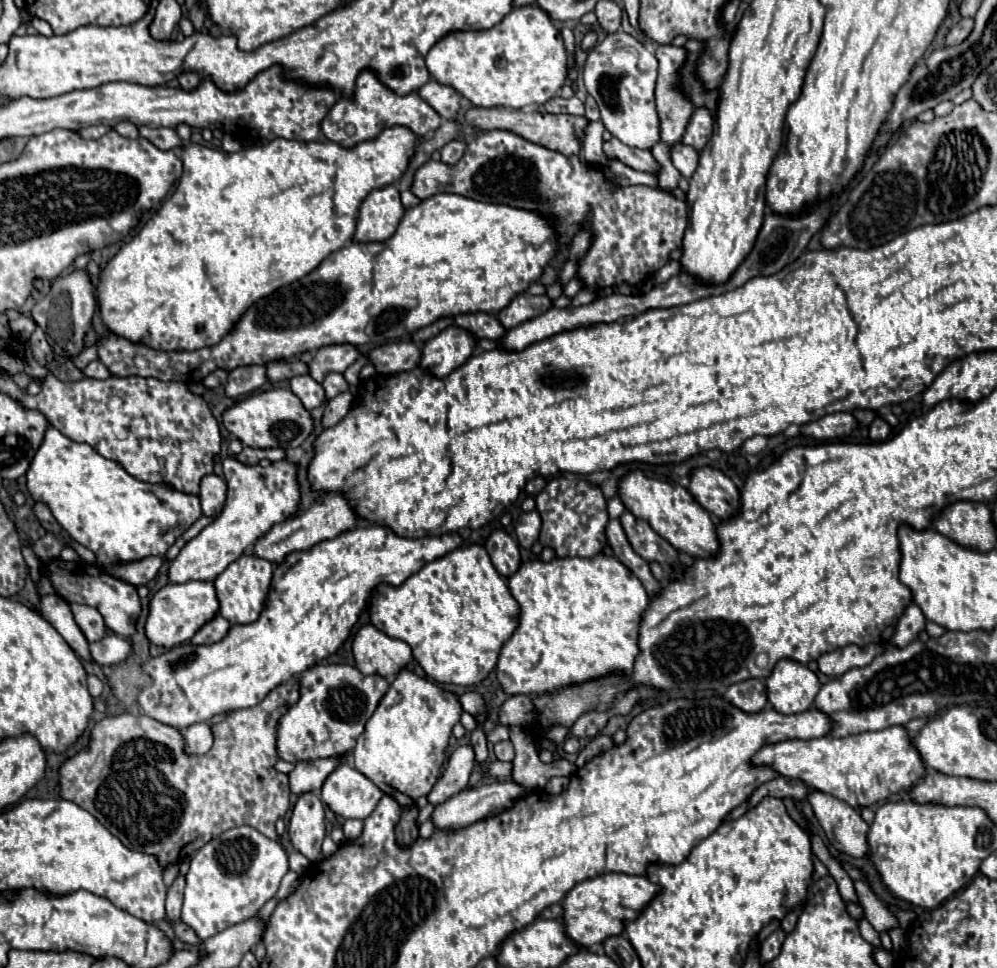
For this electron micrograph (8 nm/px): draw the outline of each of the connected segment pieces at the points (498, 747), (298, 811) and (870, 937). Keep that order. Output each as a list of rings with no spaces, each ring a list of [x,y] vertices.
[[[501,741],[501,743],[495,743],[495,757],[499,761],[511,761],[515,755],[515,749],[509,741]]]
[[[303,793],[295,807],[289,821],[289,839],[301,855],[309,861],[321,861],[321,841],[325,837],[325,815],[323,805],[313,793]]]
[[[865,917],[859,921],[859,931],[863,939],[873,947],[882,947],[879,933],[873,929]]]

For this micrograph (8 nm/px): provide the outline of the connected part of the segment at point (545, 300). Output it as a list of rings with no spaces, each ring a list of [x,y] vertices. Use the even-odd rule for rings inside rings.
[[[517,295],[505,309],[501,309],[497,313],[497,319],[501,321],[501,325],[505,329],[513,329],[529,319],[535,319],[539,315],[543,315],[545,311],[549,311],[553,307],[553,299],[549,299],[547,295]]]

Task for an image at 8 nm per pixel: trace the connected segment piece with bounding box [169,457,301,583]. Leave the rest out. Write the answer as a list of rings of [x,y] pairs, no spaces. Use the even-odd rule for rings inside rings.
[[[227,457],[223,461],[223,475],[227,481],[227,503],[221,515],[211,521],[195,539],[191,539],[177,559],[169,565],[171,583],[185,581],[213,581],[229,563],[237,561],[259,537],[269,533],[269,527],[283,523],[293,517],[301,503],[301,491],[297,481],[297,463],[275,461],[267,467],[261,465],[245,465],[235,457]]]

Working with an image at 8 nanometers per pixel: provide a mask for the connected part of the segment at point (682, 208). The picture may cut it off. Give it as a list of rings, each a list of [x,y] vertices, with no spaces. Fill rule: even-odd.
[[[487,131],[475,137],[469,145],[461,161],[453,167],[445,165],[443,161],[433,161],[429,159],[425,165],[421,165],[413,177],[411,183],[411,193],[419,199],[427,199],[437,193],[457,193],[465,195],[477,201],[487,201],[487,203],[505,203],[521,209],[533,209],[539,211],[547,217],[551,217],[559,229],[559,241],[561,241],[561,253],[555,257],[555,261],[545,269],[541,281],[545,285],[551,285],[557,279],[557,265],[565,261],[565,253],[569,239],[575,235],[581,223],[591,223],[593,231],[593,245],[589,253],[581,259],[579,263],[579,273],[585,281],[585,289],[589,291],[599,291],[607,285],[619,285],[619,283],[629,283],[637,285],[639,281],[651,277],[657,269],[661,269],[669,253],[681,247],[683,231],[687,227],[687,203],[683,199],[677,199],[665,191],[647,187],[647,185],[635,185],[635,187],[619,187],[613,189],[605,183],[603,173],[597,165],[585,165],[579,157],[565,157],[557,151],[549,151],[537,143],[531,143],[527,139],[521,139],[519,135],[511,131]]]

